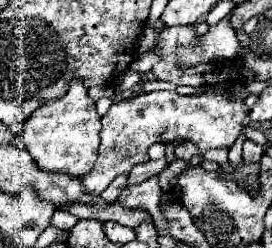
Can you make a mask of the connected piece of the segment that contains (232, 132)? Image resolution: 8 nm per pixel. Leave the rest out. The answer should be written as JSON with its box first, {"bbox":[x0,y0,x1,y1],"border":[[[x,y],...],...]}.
{"bbox":[80,27,248,195],"border":[[[164,27],[160,31],[160,37],[154,45],[154,49],[162,51],[162,59],[152,67],[152,77],[160,81],[170,81],[174,85],[190,85],[190,87],[202,87],[210,91],[204,91],[200,95],[182,97],[176,91],[152,91],[152,93],[140,93],[132,99],[114,103],[110,107],[110,113],[102,117],[102,143],[98,151],[98,161],[94,169],[90,171],[90,177],[86,181],[80,181],[90,195],[100,195],[118,175],[130,173],[130,169],[138,163],[148,161],[148,147],[154,143],[172,143],[178,137],[184,137],[192,141],[200,153],[206,153],[210,149],[220,147],[232,147],[240,131],[244,129],[244,117],[248,115],[248,107],[244,105],[244,99],[248,97],[248,91],[234,93],[234,81],[238,81],[240,65],[236,65],[234,59],[212,59],[212,63],[200,63],[188,69],[178,67],[176,49],[180,45],[194,47],[198,45],[198,35],[194,27]]]}

